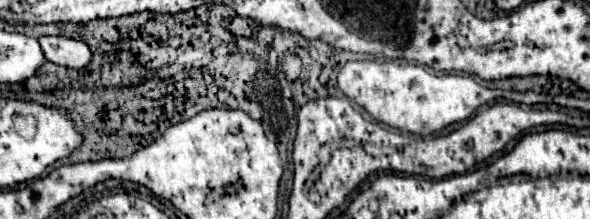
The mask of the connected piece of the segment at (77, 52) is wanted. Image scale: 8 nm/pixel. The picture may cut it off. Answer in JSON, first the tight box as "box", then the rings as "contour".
{"box":[40,36,92,68],"contour":[[[42,36],[40,46],[44,56],[64,68],[84,68],[92,62],[92,52],[86,42],[64,36]]]}

